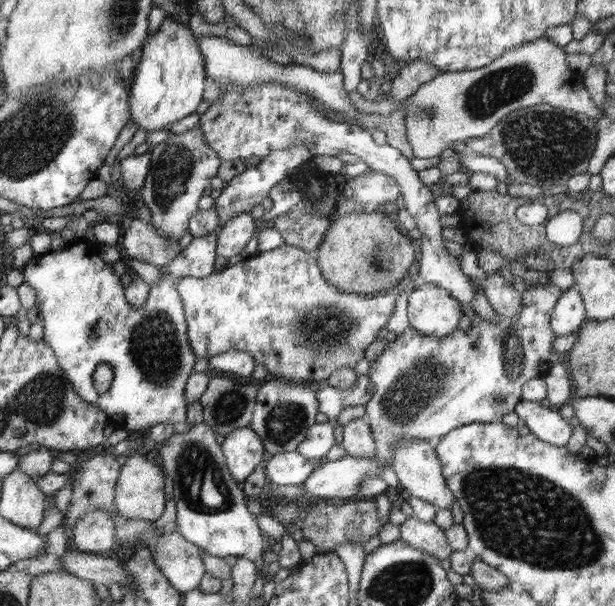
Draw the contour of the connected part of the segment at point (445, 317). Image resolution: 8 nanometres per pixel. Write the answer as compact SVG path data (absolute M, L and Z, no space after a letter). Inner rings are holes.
M424 282L409 293L407 310L411 328L439 338L457 331L463 315L461 302L450 291Z

